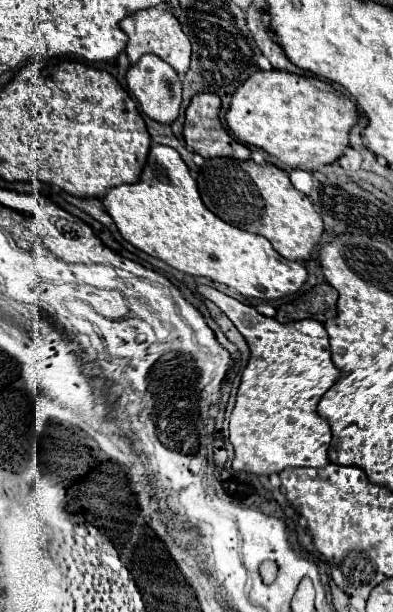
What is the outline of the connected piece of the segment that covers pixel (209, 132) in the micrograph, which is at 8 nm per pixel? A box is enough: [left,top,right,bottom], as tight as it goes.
[183,93,251,161]

